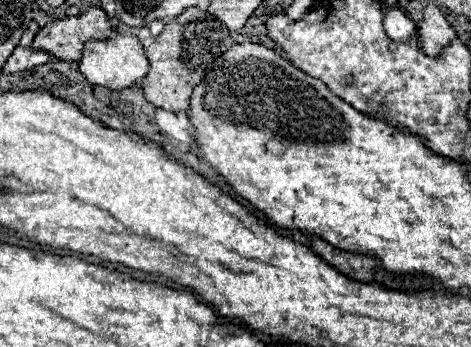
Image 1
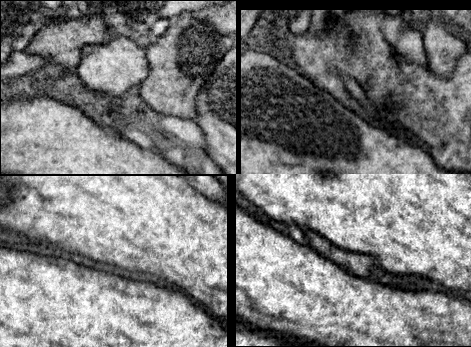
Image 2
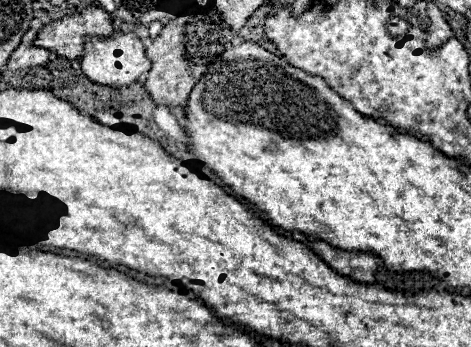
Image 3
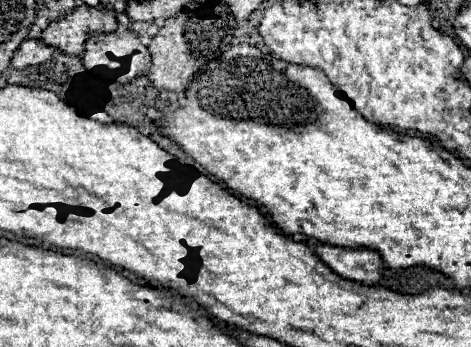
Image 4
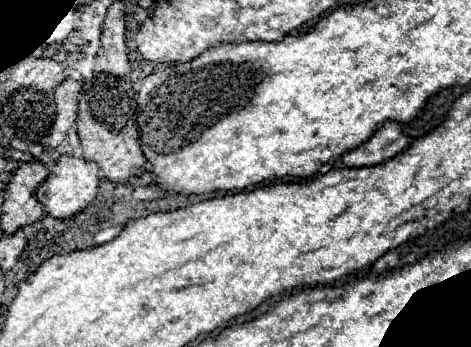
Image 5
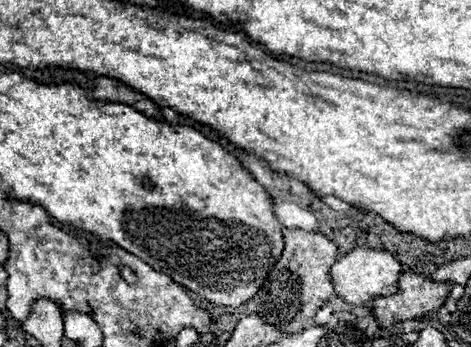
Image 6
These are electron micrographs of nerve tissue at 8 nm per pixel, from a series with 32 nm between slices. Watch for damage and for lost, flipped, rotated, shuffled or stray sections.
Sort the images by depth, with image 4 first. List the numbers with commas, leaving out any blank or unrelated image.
4, 5, 3, 1, 6, 2

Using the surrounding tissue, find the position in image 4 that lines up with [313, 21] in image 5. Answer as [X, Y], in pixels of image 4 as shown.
[401, 130]

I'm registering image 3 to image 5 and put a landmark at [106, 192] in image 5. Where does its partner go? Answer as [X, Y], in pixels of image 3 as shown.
[136, 89]

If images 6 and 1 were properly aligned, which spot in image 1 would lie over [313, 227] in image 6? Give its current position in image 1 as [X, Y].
[162, 115]

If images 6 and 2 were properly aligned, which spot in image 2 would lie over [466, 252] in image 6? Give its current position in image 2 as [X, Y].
[12, 81]

